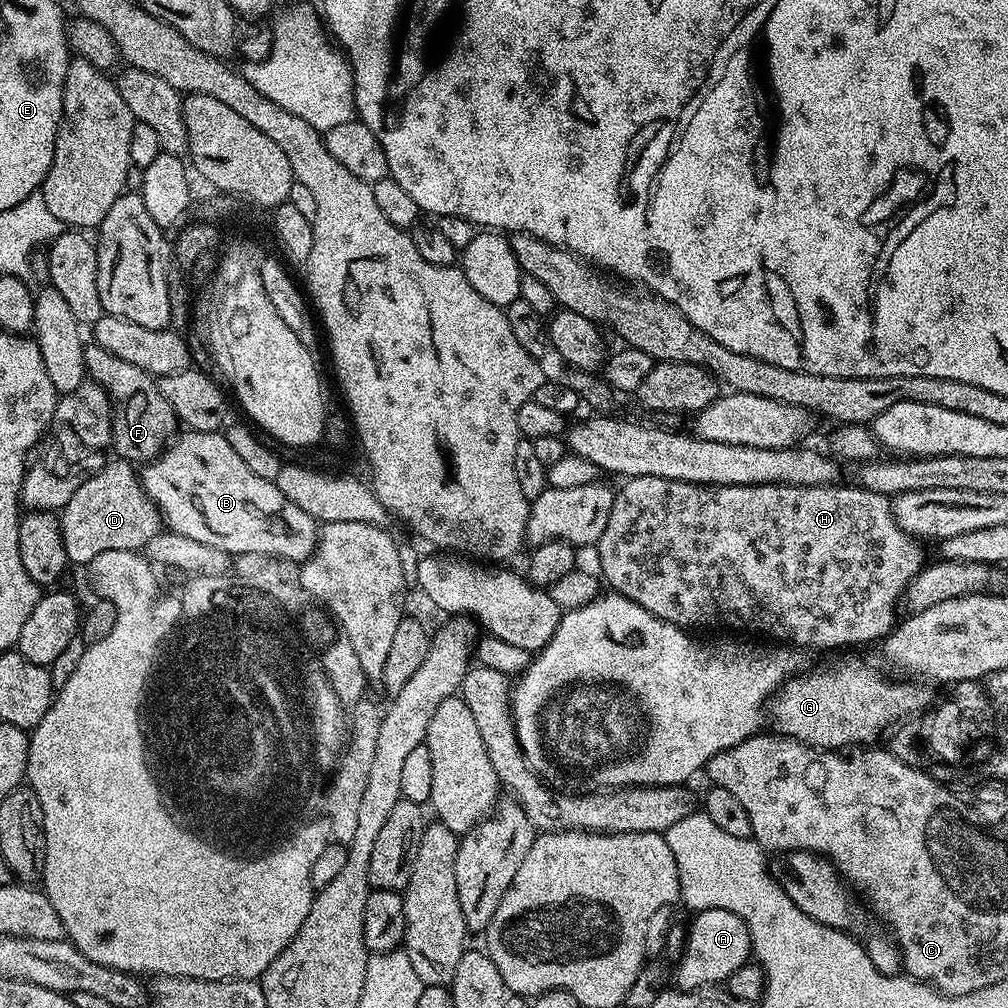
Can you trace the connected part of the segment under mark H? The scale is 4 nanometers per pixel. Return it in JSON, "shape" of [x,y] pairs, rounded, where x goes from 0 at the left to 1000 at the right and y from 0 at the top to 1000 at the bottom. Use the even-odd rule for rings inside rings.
{"shape":[[[629,472],[618,477],[619,480],[614,485],[610,485],[607,494],[607,505],[605,514],[601,518],[601,526],[597,526],[597,534],[590,540],[593,546],[593,554],[597,554],[597,565],[595,571],[608,583],[612,592],[633,597],[637,605],[645,605],[653,613],[661,617],[671,619],[674,623],[680,625],[689,624],[689,619],[719,619],[722,623],[735,623],[738,627],[755,627],[758,632],[766,637],[777,637],[782,641],[791,641],[790,639],[800,639],[804,643],[829,643],[832,639],[859,639],[863,635],[872,636],[881,630],[891,618],[889,611],[889,598],[894,598],[895,592],[901,582],[901,578],[913,568],[913,564],[918,563],[917,544],[912,535],[902,528],[897,528],[893,519],[889,517],[889,512],[885,508],[885,496],[880,492],[864,488],[861,484],[846,482],[846,484],[833,484],[832,479],[828,480],[809,480],[808,482],[792,482],[791,480],[686,480],[676,476],[662,476],[661,474],[649,474],[648,472]]]}

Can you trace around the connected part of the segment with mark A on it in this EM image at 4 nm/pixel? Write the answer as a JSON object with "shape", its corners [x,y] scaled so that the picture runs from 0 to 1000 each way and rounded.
{"shape":[[[711,901],[690,905],[688,910],[687,918],[682,918],[679,943],[673,953],[675,961],[671,964],[671,972],[675,976],[672,977],[679,982],[717,977],[722,968],[743,955],[746,948],[740,915],[736,915],[736,911],[724,903]]]}

